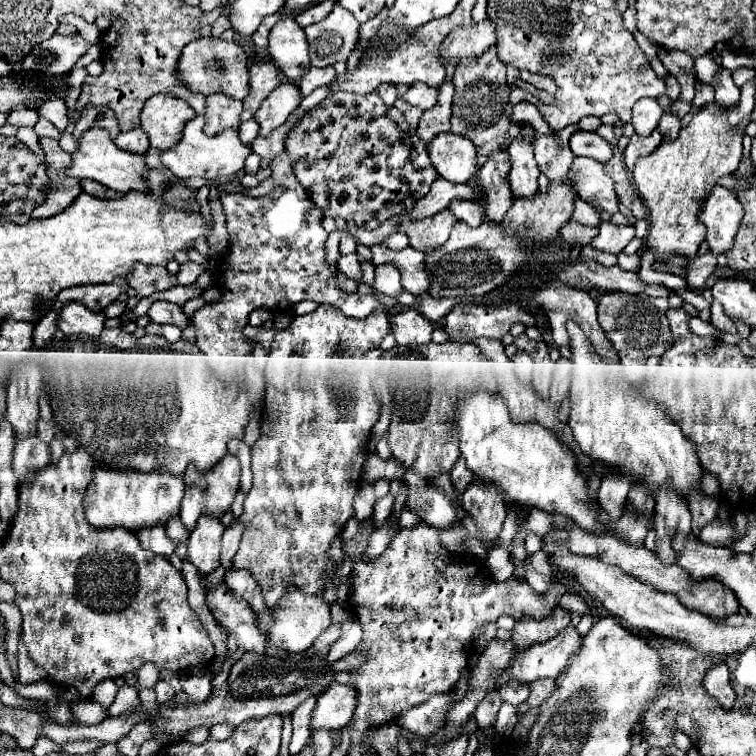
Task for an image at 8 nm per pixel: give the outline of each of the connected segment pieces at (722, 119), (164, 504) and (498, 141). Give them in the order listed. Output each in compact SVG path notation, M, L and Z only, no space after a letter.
M716 102L704 104L690 120L688 126L684 126L678 134L676 140L664 140L650 156L640 158L634 166L634 186L638 194L642 196L644 204L648 202L650 210L650 232L646 238L646 246L654 250L658 260L666 260L668 254L684 254L684 256L694 256L698 252L700 242L706 238L706 228L704 224L698 222L698 212L702 208L702 202L706 200L708 192L714 188L716 180L720 176L736 172L740 160L742 160L742 136L750 120L742 120L736 126L730 126L726 122L730 110L722 110Z
M94 466L94 480L86 488L84 510L86 520L94 528L122 526L138 530L154 524L164 524L170 516L178 514L184 496L184 482L180 476L166 472L134 472L134 470L102 470Z
M490 46L472 64L464 64L464 72L462 72L462 66L458 64L454 72L454 88L456 88L456 94L454 94L454 106L452 106L452 132L468 136L474 142L478 150L480 166L490 156L496 160L496 168L500 170L502 178L506 178L510 170L510 158L508 158L510 142L518 134L532 140L532 134L522 124L510 122L508 118L512 114L512 106L508 104L510 88L506 86L506 66L498 60L494 46Z

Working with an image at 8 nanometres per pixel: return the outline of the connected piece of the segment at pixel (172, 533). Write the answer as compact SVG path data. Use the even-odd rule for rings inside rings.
M174 516L174 518L170 518L170 522L166 522L166 534L168 534L174 542L184 542L190 532L184 528L184 524L180 522L180 518Z

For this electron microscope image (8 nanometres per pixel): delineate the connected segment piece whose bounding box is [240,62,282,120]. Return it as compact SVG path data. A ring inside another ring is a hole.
M272 62L252 64L250 66L250 94L244 100L244 112L240 114L240 118L242 120L254 118L264 98L280 84L282 84L282 74Z

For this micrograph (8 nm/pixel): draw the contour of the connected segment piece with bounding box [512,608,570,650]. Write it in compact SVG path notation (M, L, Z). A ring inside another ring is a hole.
M556 608L550 616L540 620L522 616L516 620L516 626L512 630L512 642L518 650L524 650L530 644L546 642L554 638L558 632L562 632L568 626L568 622L570 622L570 614L562 608Z

